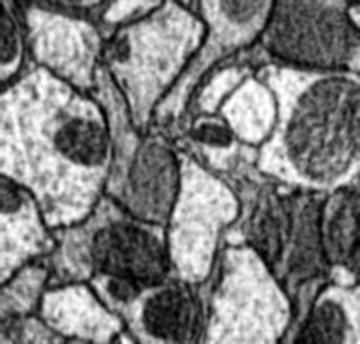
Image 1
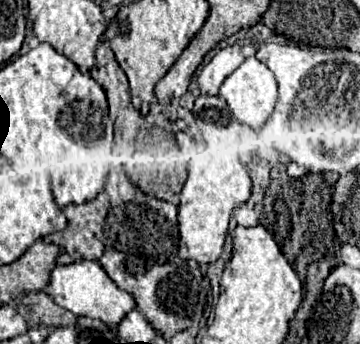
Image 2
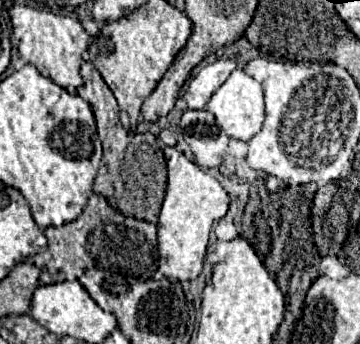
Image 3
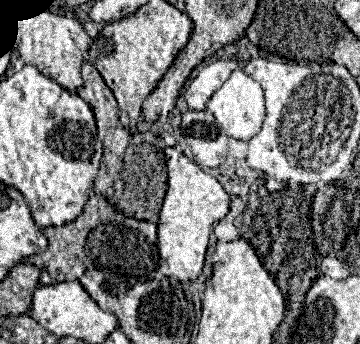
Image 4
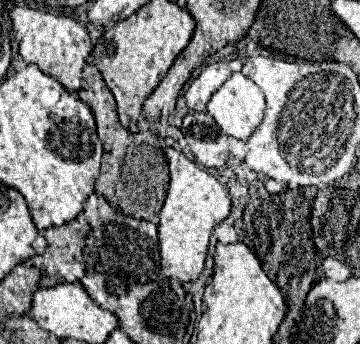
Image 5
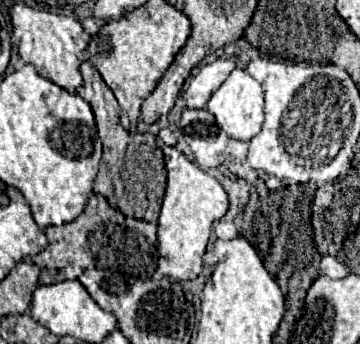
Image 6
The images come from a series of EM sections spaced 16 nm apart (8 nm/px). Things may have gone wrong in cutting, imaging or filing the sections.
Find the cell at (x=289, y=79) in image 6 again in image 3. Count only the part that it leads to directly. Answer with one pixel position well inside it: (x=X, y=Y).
(x=314, y=113)

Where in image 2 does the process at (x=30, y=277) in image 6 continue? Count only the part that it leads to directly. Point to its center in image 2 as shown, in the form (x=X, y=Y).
(x=32, y=272)

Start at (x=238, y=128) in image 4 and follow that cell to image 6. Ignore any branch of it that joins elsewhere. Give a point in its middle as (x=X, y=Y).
(x=239, y=105)

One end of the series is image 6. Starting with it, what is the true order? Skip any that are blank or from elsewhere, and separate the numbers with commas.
6, 3, 4, 1, 2, 5

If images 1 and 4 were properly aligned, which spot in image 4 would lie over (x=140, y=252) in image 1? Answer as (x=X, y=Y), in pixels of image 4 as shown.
(x=131, y=249)

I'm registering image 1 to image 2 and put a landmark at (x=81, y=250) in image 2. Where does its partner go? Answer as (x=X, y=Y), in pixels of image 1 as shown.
(x=70, y=273)

